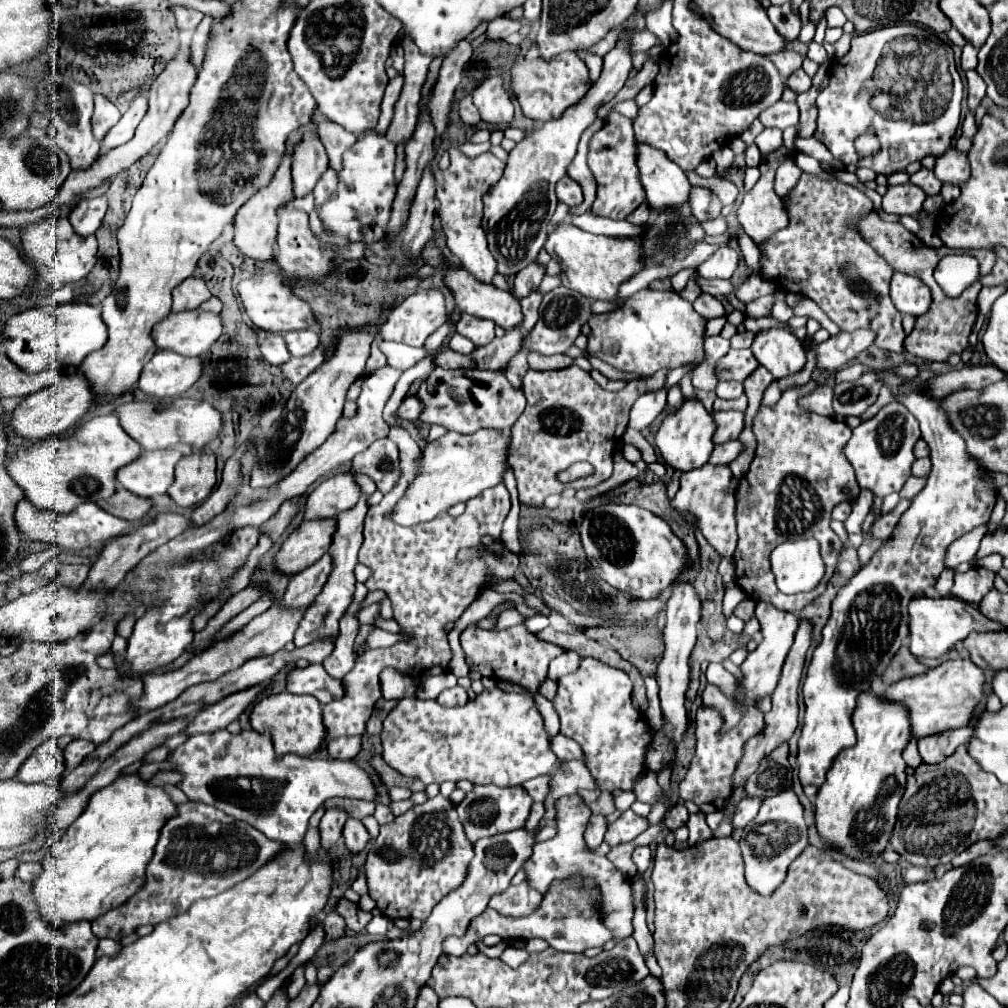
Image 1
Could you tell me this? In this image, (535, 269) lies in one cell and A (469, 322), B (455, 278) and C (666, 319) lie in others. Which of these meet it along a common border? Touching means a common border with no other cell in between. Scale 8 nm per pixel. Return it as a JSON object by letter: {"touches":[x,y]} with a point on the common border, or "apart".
{"A":"apart","B":{"touches":[515,295]},"C":"apart"}

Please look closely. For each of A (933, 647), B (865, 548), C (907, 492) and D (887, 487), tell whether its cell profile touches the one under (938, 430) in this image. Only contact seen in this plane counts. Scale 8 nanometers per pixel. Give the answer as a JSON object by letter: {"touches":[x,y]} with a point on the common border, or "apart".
{"A":{"touches":[909,614]},"B":{"touches":[873,554]},"C":{"touches":[920,489]},"D":{"touches":[913,416]}}

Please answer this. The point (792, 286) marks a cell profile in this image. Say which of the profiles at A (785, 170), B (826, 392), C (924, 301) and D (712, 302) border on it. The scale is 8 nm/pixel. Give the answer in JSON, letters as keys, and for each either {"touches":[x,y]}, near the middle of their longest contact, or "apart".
{"A":{"touches":[793,186]},"B":"apart","C":{"touches":[891,298]},"D":"apart"}

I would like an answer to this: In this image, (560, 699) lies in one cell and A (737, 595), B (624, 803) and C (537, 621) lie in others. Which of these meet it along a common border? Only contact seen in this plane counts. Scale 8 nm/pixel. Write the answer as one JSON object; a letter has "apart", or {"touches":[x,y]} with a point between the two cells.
{"A":"apart","B":{"touches":[623,789]},"C":"apart"}

